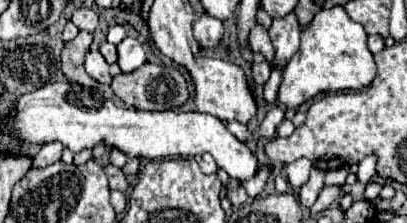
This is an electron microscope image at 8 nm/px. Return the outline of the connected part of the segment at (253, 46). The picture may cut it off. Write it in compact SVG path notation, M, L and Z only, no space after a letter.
M256 25L256 27L250 31L250 37L248 37L246 43L250 45L250 51L252 51L252 53L258 53L258 51L260 51L268 61L272 61L272 57L274 57L274 47L272 47L270 37L268 37L268 31L266 31L264 27Z

